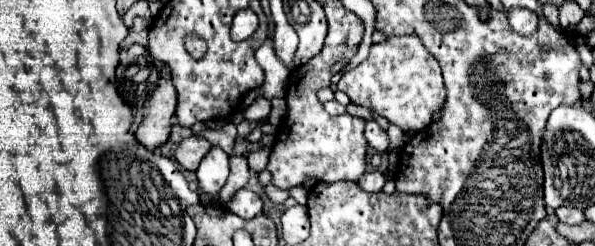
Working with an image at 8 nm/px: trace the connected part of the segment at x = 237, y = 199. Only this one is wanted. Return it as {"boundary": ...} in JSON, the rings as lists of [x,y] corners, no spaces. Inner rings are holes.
{"boundary":[[[243,188],[233,196],[233,200],[227,208],[237,212],[237,216],[241,216],[243,220],[251,220],[251,218],[263,214],[263,200],[253,190]]]}

